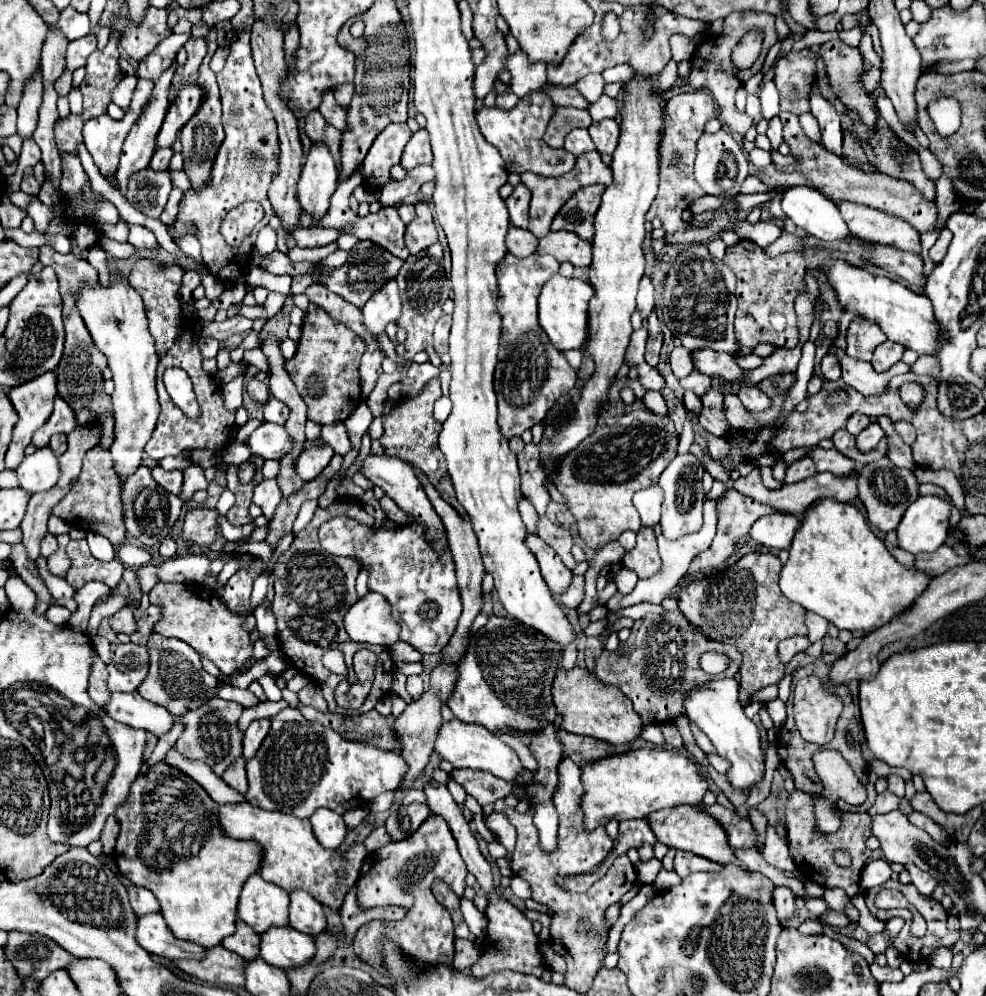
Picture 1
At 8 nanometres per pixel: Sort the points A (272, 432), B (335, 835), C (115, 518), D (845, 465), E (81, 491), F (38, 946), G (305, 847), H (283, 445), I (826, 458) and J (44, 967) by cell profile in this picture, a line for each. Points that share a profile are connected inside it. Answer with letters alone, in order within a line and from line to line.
A H
B
C E
D I
F J
G

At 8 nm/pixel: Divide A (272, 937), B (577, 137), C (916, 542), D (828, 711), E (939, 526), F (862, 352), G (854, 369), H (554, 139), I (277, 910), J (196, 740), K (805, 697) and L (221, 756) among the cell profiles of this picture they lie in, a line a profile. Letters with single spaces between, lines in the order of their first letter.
A
B
C E
D K
F
G
H
I
J L

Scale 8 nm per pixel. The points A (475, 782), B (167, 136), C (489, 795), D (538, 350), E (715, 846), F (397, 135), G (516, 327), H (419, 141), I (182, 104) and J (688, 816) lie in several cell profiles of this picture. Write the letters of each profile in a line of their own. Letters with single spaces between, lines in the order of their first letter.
A C
B I
D G
E J
F
H

